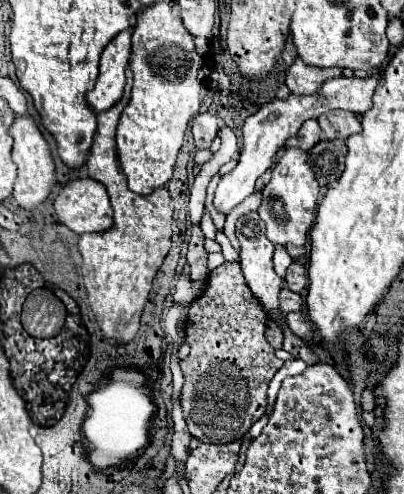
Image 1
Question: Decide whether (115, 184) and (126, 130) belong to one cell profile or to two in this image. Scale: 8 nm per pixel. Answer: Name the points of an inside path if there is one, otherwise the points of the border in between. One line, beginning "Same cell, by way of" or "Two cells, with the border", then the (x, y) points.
Two cells, with the border (129, 103), (122, 110), (116, 128), (117, 155), (120, 168), (122, 168), (122, 172), (125, 172), (127, 176), (129, 189), (141, 195)

